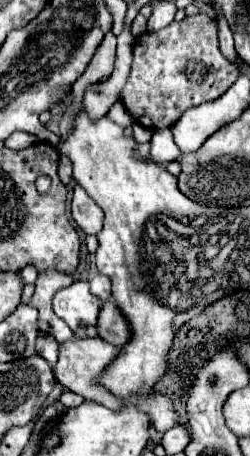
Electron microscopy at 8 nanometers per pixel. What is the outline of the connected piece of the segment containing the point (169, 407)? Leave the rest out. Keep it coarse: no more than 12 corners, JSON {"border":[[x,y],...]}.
{"border":[[164,394],[132,398],[150,416],[158,432],[180,424],[174,404]]}

